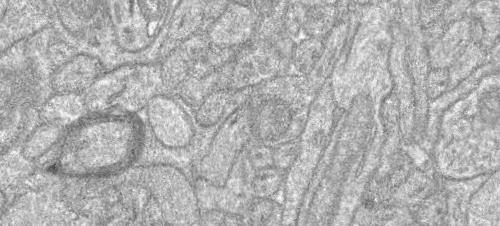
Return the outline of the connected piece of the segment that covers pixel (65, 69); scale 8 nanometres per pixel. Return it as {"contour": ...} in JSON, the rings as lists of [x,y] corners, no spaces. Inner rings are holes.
{"contour":[[[77,54],[72,60],[56,69],[52,85],[57,93],[82,92],[101,73],[100,61],[86,54]]]}

